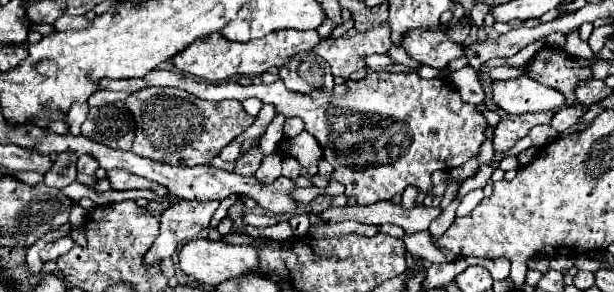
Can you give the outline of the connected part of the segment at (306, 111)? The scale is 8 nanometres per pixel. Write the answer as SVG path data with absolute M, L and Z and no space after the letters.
M155 70L147 74L143 80L107 80L103 84L103 90L117 90L117 92L137 92L149 86L173 86L181 88L197 98L203 100L247 100L247 98L259 98L263 104L273 104L275 112L283 114L285 118L301 118L305 122L305 130L313 134L323 150L323 158L333 166L333 178L345 186L345 196L355 198L359 206L375 204L381 200L391 200L395 194L403 194L407 186L417 186L419 192L427 192L433 182L429 176L435 170L451 170L461 164L465 164L469 158L479 154L481 144L487 140L487 120L483 114L477 112L473 104L467 104L461 100L457 88L449 80L423 80L415 72L401 72L401 74L389 74L389 72L369 72L369 76L361 82L345 82L341 86L335 86L331 92L291 92L285 88L283 80L277 80L275 84L253 84L253 86L241 86L237 82L205 82L197 80L193 76L185 76L181 72L173 70Z

